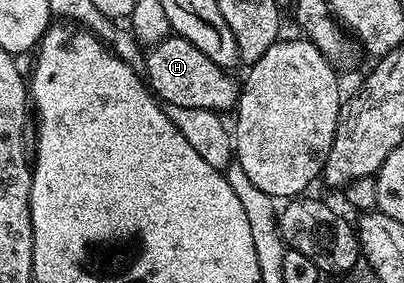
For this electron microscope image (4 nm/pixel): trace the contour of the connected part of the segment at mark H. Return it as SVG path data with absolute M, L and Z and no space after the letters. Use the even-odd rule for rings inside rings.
M175 33L147 48L142 71L152 94L170 106L225 113L231 112L240 102L241 80L235 79L231 70L214 65L214 61L210 61L202 49L194 49L190 41Z

